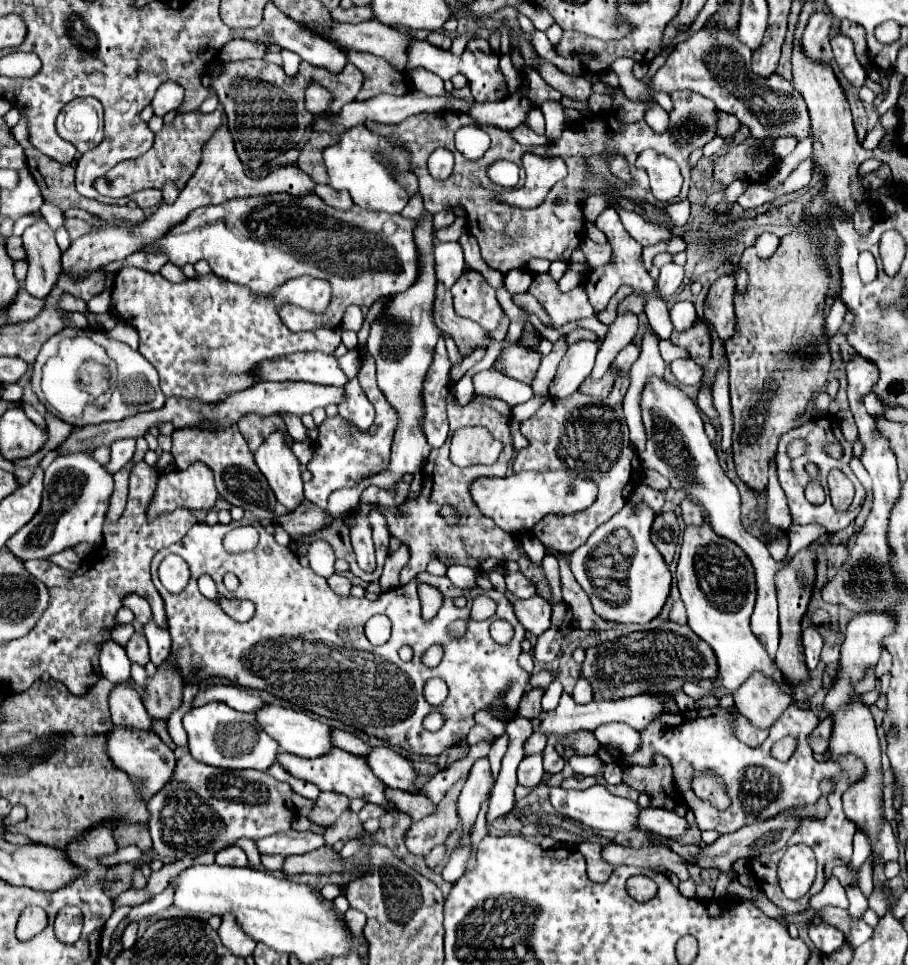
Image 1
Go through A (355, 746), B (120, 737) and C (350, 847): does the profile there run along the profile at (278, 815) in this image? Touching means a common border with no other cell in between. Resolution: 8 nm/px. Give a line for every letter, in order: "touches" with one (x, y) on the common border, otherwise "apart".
A: apart
B: touches (167, 781)
C: apart

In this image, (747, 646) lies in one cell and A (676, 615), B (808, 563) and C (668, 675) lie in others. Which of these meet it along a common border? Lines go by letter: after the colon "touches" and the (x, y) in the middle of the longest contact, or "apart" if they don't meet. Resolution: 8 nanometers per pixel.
A: touches (685, 610)
B: touches (782, 673)
C: touches (709, 648)

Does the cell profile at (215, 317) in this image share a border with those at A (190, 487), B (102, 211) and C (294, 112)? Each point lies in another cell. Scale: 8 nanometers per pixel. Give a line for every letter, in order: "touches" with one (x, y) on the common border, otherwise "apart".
A: apart
B: apart
C: apart

